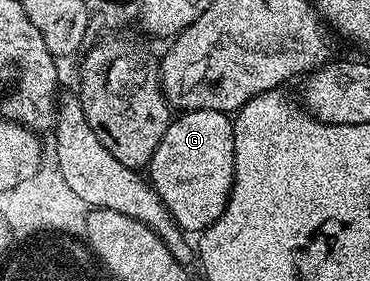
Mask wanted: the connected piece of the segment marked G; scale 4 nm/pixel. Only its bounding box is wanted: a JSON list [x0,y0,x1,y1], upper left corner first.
[149,110,235,236]

